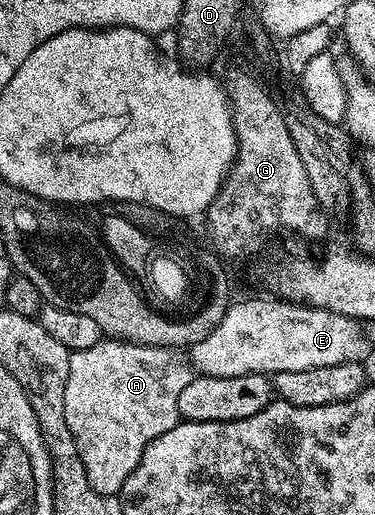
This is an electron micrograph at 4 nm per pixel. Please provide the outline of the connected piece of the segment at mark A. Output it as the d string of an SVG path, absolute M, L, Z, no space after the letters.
M103 339L103 341L96 343L92 347L77 349L71 352L68 371L70 372L68 383L64 383L64 419L68 419L68 427L76 439L76 447L80 451L80 459L84 459L84 471L88 471L88 483L92 483L92 491L96 491L101 497L107 499L113 498L113 493L114 496L121 494L128 475L132 475L132 471L136 471L136 467L140 463L140 459L144 455L148 443L152 443L160 435L172 431L172 427L178 425L180 420L178 400L181 399L182 392L189 387L190 380L193 379L194 375L196 376L195 366L185 352L177 349L168 349L164 346L135 345L131 341L119 339Z

